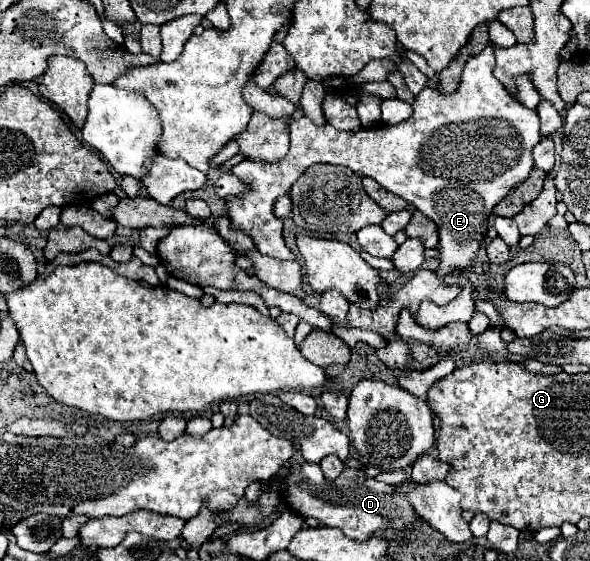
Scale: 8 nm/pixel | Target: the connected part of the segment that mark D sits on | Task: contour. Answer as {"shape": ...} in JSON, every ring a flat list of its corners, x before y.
{"shape":[[304,463,302,473,290,475,286,483,288,489,282,493,282,499,294,511,298,511,302,517,312,517,320,521,326,527,338,527,344,531,344,535,356,541,366,541,376,531,388,537,388,541,400,541,406,537,406,531,410,531,412,525,420,519,406,495,400,495,398,489,388,483,366,477,366,473,362,473,360,469,346,467,340,477,330,483,324,479,320,465]]}

